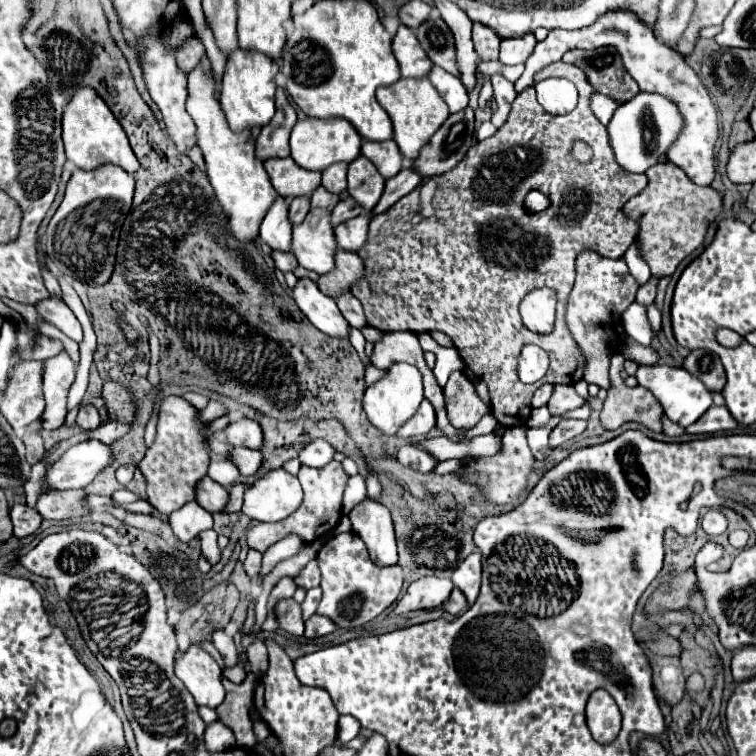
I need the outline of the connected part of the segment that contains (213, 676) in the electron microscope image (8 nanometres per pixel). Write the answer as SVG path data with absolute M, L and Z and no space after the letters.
M191 645L183 655L177 657L175 675L189 689L197 705L211 709L221 705L225 697L225 689L221 685L221 669L201 645Z

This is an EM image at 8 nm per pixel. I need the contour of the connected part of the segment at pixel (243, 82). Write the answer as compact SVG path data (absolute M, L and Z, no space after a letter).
M237 47L227 57L227 65L221 79L221 109L229 121L229 127L233 131L241 131L245 127L263 127L271 121L275 113L275 75L279 71L277 61L269 59L265 53L247 51Z

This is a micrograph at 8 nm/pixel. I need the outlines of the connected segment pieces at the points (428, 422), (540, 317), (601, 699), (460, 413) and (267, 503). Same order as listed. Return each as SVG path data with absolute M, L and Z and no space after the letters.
M423 399L419 411L399 429L399 437L403 439L409 439L409 437L417 437L417 435L425 435L429 433L431 429L435 427L435 411L433 411L433 405Z
M535 289L519 305L523 325L533 333L551 333L555 321L555 291Z
M597 689L591 693L587 703L587 725L597 743L611 743L621 729L621 713L615 699Z
M451 373L445 387L445 405L449 421L457 429L469 429L490 412L488 403L483 402L476 393L473 383L461 373Z
M281 467L245 489L241 511L253 521L281 521L301 505L301 499L303 491L297 477Z

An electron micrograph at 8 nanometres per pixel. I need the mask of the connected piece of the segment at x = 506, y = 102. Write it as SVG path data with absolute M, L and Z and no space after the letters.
M501 73L493 75L491 77L491 83L493 83L493 89L495 89L495 103L497 103L497 109L493 111L493 117L491 117L491 123L495 127L501 127L511 111L511 103L513 103L513 97L517 97L515 89L513 89L513 83L509 83Z

